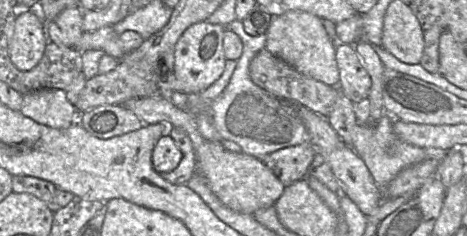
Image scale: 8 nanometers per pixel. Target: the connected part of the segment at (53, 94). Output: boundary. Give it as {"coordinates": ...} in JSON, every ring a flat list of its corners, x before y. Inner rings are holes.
{"coordinates":[[41,89,23,95,20,112,36,123,66,129,76,122,77,111,62,89]]}

